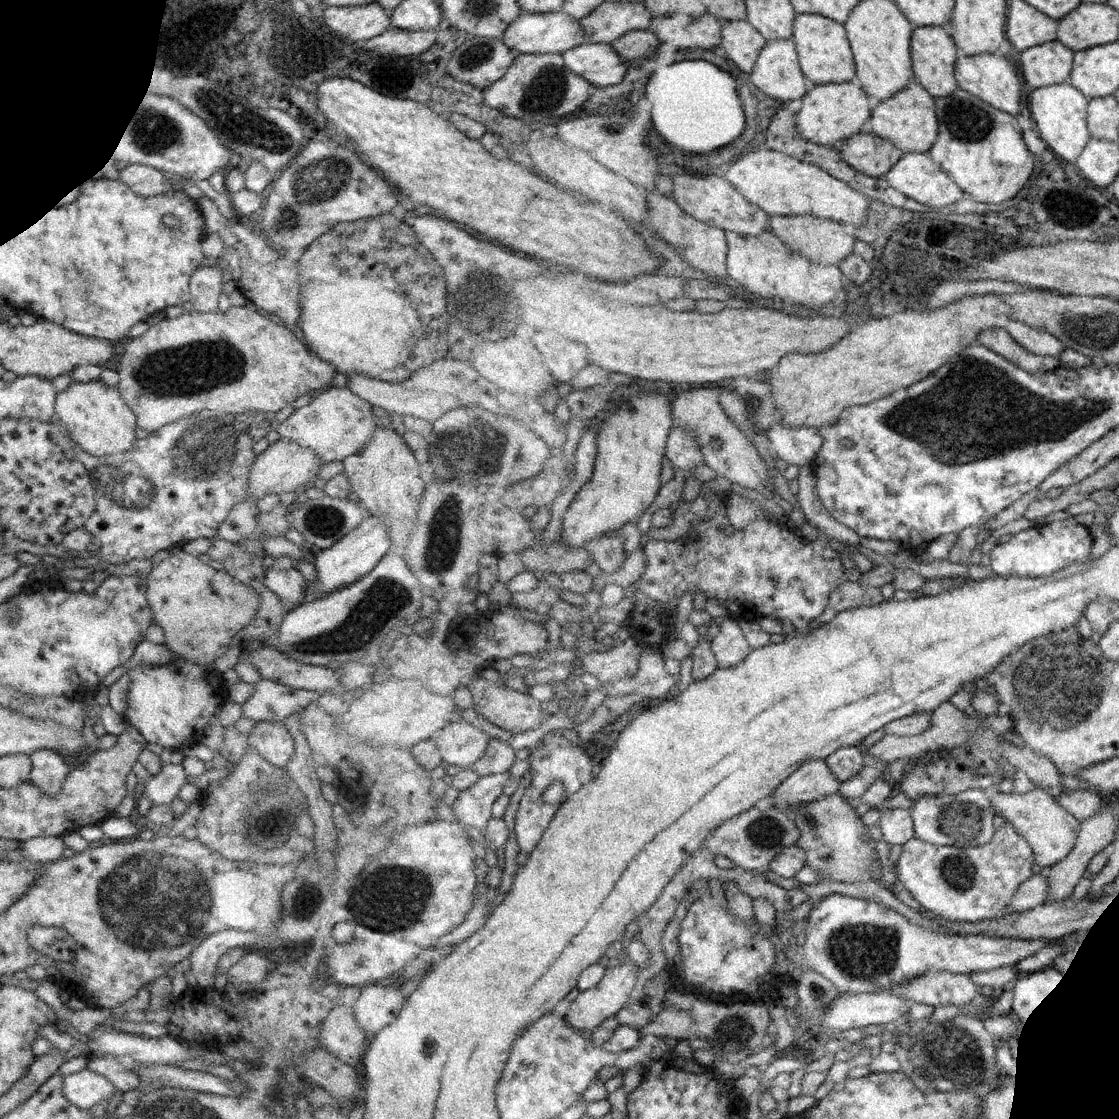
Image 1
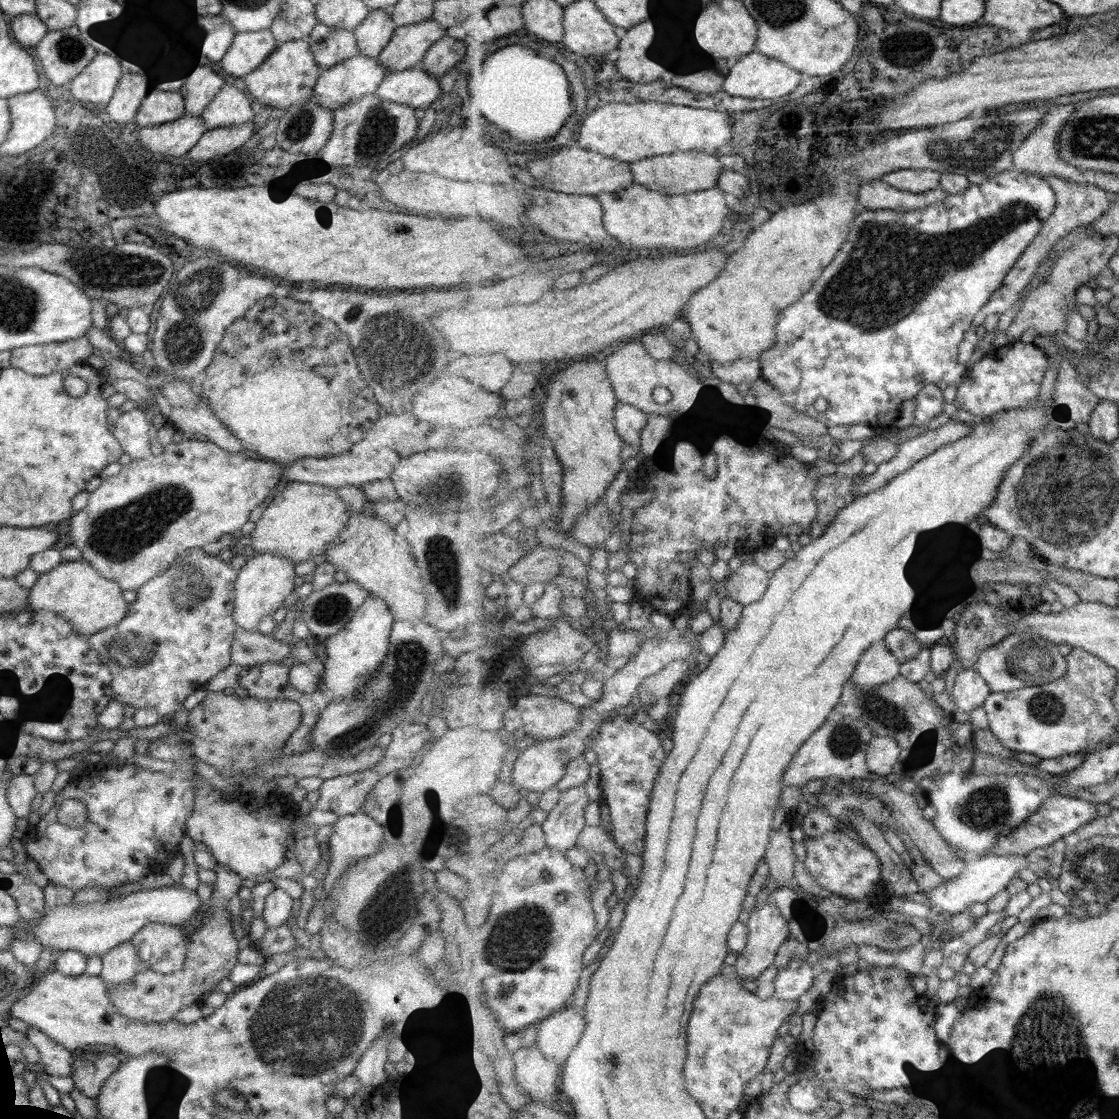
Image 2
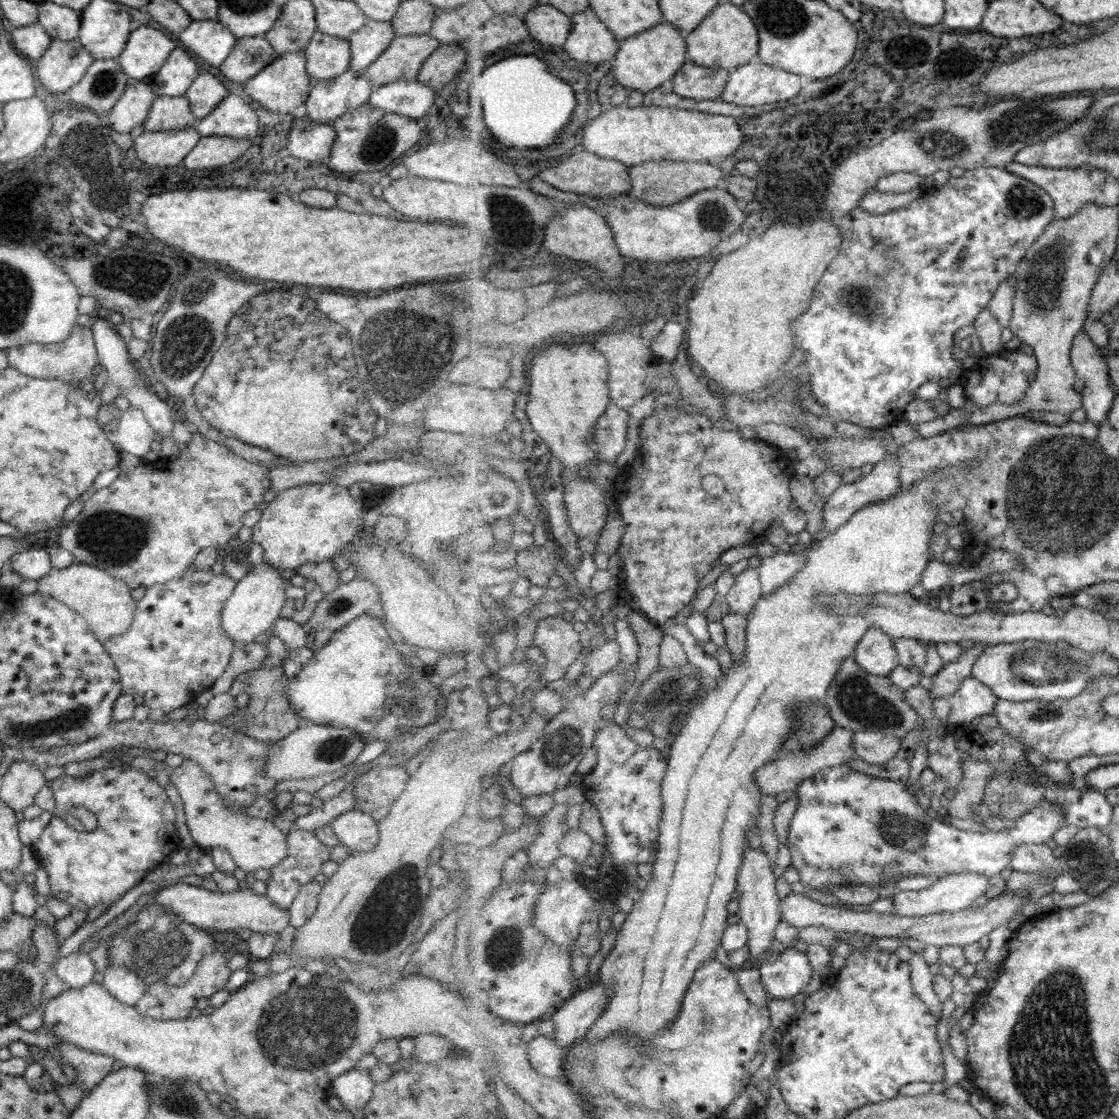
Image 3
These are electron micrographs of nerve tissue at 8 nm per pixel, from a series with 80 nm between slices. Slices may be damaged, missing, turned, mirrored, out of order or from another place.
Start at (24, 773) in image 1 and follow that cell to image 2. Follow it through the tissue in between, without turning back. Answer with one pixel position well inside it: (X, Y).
(121, 965)

